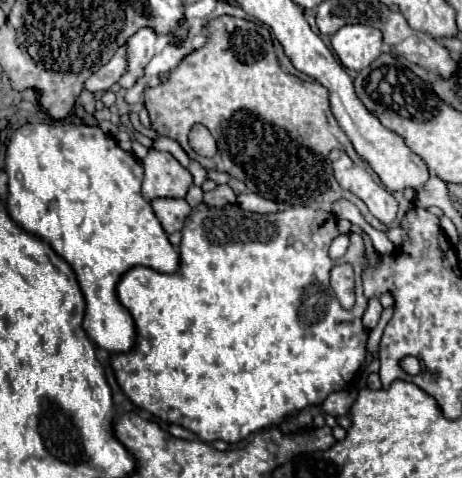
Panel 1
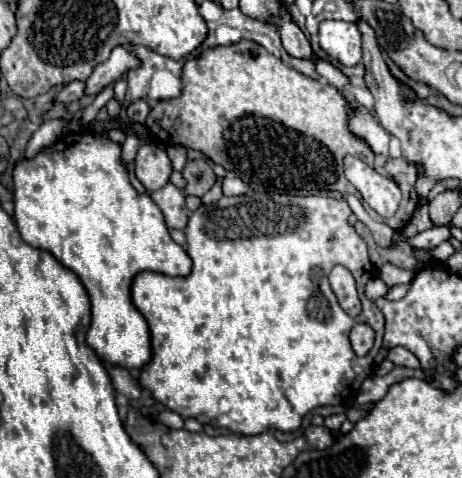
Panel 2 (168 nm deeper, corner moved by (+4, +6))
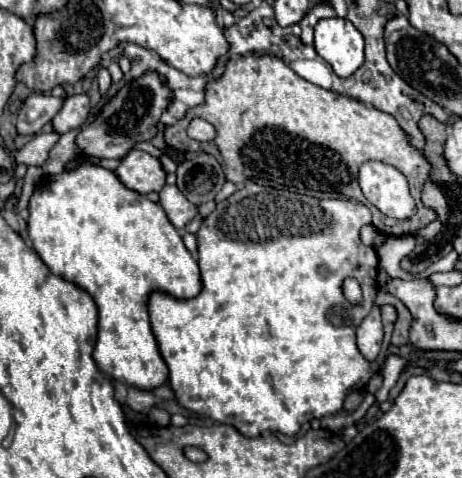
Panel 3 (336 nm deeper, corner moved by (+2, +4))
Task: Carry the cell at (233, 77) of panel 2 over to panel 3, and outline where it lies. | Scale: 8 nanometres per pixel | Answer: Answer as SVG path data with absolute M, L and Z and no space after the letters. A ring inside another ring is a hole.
M246 54L238 60L230 60L224 76L206 86L206 102L192 108L178 124L168 126L164 138L168 146L182 152L210 154L210 144L216 144L228 182L244 184L246 180L256 180L258 184L270 184L278 190L298 192L314 198L346 196L356 198L368 208L372 206L358 186L358 170L368 160L380 160L406 174L412 196L418 204L418 212L410 220L394 220L372 208L374 228L386 236L404 236L414 234L438 218L438 214L432 208L426 208L420 200L422 186L430 176L432 166L410 142L394 116L380 112L374 106L348 100L334 90L324 90L316 84L310 84L308 80L300 78L284 60L274 56L256 58ZM192 118L204 118L212 122L218 130L218 136L204 144L188 138L186 128Z

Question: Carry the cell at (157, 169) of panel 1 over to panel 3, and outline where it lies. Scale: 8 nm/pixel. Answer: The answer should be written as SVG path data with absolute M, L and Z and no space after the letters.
M130 150L120 160L114 174L126 188L138 194L160 192L166 182L166 172L162 170L160 160L142 150Z

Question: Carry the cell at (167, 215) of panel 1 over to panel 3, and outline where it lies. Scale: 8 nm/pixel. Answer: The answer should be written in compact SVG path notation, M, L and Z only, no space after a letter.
M164 186L160 190L160 206L176 230L182 230L198 214L198 208L188 202L176 186Z

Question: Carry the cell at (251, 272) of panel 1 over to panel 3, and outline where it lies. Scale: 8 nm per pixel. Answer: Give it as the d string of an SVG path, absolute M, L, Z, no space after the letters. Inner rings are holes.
M252 180L216 204L196 234L198 264L204 282L202 292L190 300L176 300L168 294L154 292L148 302L152 332L170 370L170 386L178 402L192 412L230 424L250 438L266 430L294 436L304 422L338 414L348 392L362 390L384 364L396 322L396 310L384 306L384 356L380 354L374 362L366 360L356 348L356 328L372 310L378 294L378 254L360 242L360 228L370 222L370 210L360 202L318 200L288 190L258 186ZM348 276L356 278L364 290L362 302L352 304L352 324L350 302L342 292L342 282Z

